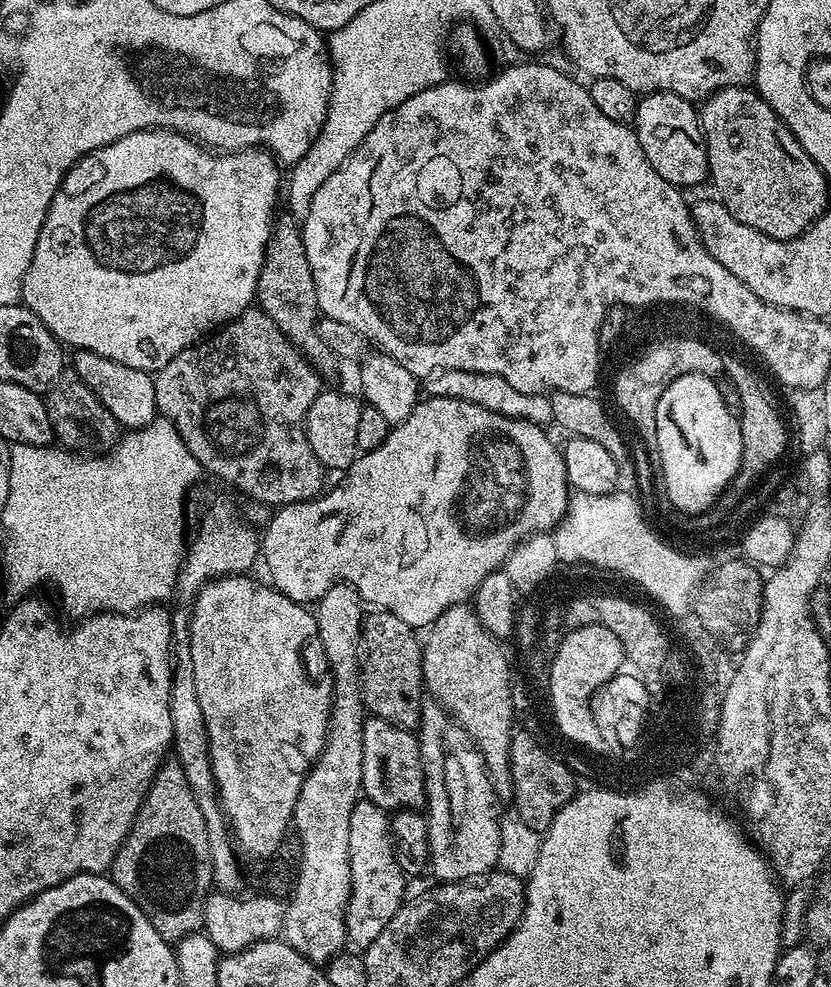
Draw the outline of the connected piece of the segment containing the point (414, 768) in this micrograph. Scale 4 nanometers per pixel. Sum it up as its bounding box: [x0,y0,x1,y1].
[362,715,425,810]

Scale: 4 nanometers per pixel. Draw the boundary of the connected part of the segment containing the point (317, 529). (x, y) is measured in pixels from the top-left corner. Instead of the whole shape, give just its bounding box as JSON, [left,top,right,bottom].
[262,396,570,630]

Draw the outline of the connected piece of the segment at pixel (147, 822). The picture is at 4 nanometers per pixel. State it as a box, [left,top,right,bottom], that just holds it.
[110,762,213,942]

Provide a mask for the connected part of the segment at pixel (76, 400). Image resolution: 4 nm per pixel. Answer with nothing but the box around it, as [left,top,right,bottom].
[46,374,122,454]

